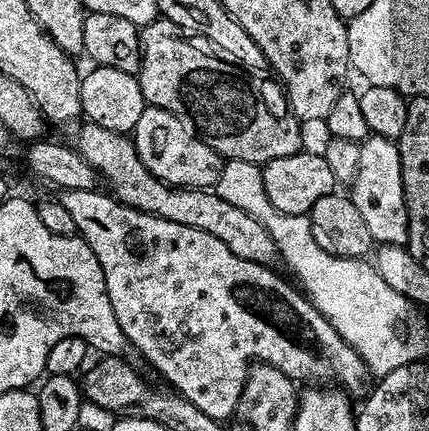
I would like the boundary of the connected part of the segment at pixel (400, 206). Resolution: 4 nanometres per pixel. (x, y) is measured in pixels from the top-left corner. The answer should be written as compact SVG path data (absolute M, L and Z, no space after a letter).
M369 134L368 138L360 143L358 173L350 184L350 198L359 213L362 213L366 228L370 229L370 237L377 244L407 244L408 206L402 185L400 149L393 140Z

